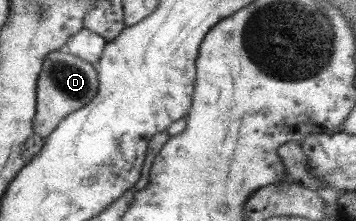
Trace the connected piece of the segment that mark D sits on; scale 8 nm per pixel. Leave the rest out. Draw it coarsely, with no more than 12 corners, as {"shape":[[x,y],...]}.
{"shape":[[65,50],[44,57],[34,135],[44,140],[97,92],[96,67]]}

